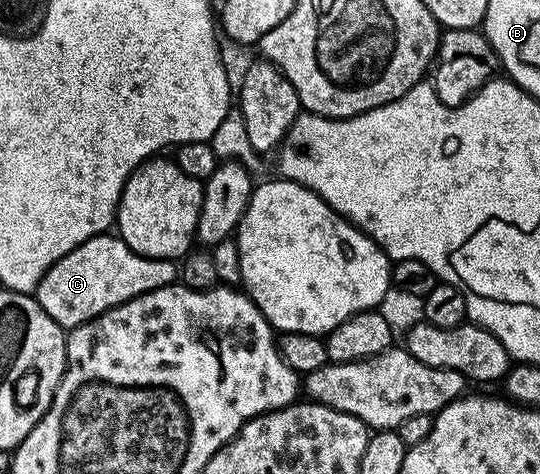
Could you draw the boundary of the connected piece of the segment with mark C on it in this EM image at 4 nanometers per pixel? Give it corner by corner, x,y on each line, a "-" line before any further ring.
102,235
87,239
87,243
56,261
43,275
35,296
47,316
68,331
147,291
172,285
178,277
179,269
173,261
144,257
131,251
120,237

